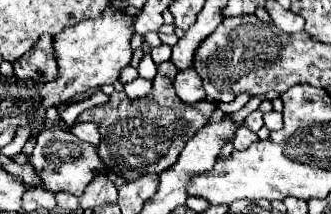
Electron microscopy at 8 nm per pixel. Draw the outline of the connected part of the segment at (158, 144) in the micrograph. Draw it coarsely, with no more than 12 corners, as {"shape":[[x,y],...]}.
{"shape":[[157,64],[153,88],[79,116],[101,128],[99,156],[137,180],[171,168],[217,110],[185,104],[177,70]]}

